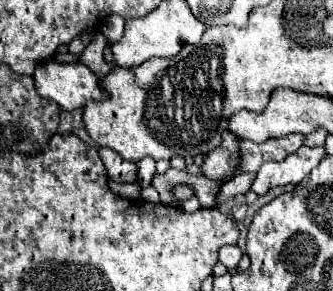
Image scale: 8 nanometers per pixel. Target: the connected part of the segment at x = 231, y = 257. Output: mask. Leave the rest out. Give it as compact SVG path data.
M233 244L233 246L225 246L225 248L219 250L219 262L225 264L229 270L235 268L235 266L239 264L239 260L241 260L241 250L239 250L237 244Z

